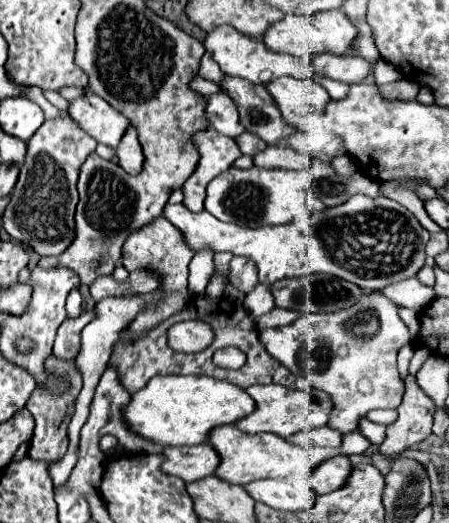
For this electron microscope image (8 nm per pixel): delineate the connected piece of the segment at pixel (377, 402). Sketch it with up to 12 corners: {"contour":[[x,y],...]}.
{"contour":[[365,291],[351,309],[261,331],[291,373],[327,391],[349,433],[397,409],[397,305]]}

